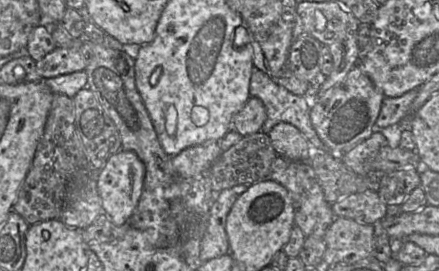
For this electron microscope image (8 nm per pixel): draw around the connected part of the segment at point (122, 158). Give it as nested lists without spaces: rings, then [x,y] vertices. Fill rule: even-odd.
[[[120,149],[105,163],[97,175],[97,189],[103,213],[117,226],[129,221],[144,190],[145,166],[133,151]]]

